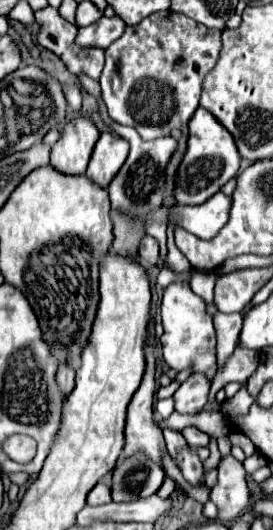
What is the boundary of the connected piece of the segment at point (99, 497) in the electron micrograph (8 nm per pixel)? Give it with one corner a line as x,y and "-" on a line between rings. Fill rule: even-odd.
98,482
98,484
92,488
92,492
88,494
88,504
90,504
90,506
100,506
100,504
108,504
108,502
112,502
112,498
110,498
110,488
108,488
104,482

